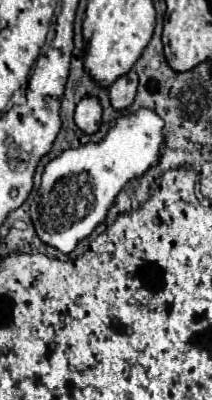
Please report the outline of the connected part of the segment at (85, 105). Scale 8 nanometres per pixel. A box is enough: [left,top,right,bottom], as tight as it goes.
[74,96,102,134]

